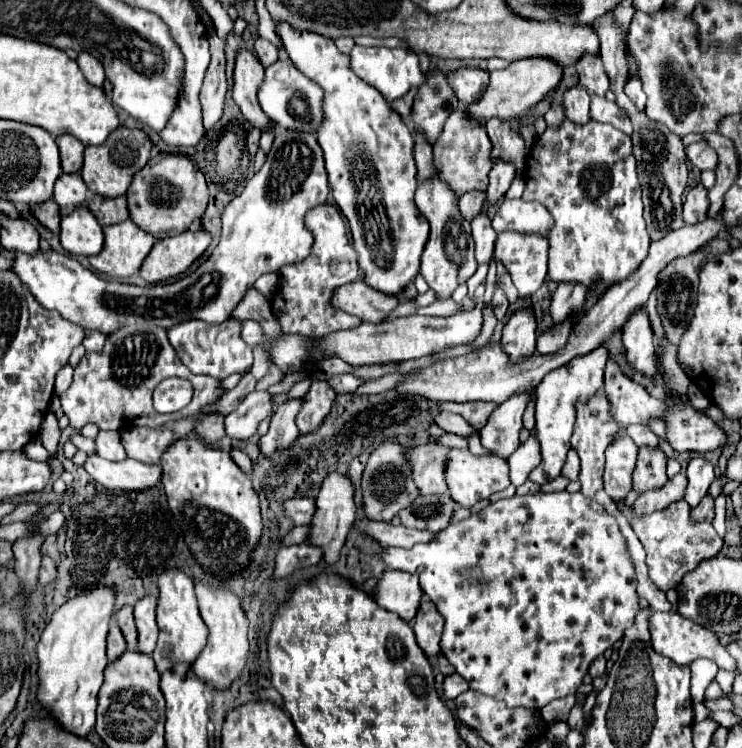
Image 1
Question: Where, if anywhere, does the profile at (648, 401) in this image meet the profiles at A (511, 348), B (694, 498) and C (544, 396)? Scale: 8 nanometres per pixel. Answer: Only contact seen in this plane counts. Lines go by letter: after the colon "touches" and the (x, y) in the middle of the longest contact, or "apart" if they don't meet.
A: apart
B: apart
C: touches (604, 375)

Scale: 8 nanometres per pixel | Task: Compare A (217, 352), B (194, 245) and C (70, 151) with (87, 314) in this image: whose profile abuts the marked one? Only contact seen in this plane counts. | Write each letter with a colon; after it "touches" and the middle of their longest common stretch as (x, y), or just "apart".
A: touches (201, 320)
B: touches (157, 282)
C: apart

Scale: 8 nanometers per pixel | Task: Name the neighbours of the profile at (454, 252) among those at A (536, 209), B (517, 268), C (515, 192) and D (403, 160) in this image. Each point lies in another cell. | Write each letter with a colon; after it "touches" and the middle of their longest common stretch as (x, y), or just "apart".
A: apart
B: apart
C: apart
D: touches (426, 221)

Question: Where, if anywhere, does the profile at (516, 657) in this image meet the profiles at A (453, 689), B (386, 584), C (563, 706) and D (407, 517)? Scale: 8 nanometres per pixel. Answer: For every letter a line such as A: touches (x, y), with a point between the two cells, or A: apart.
A: touches (463, 678)
B: touches (410, 573)
C: touches (556, 698)
D: touches (443, 529)

